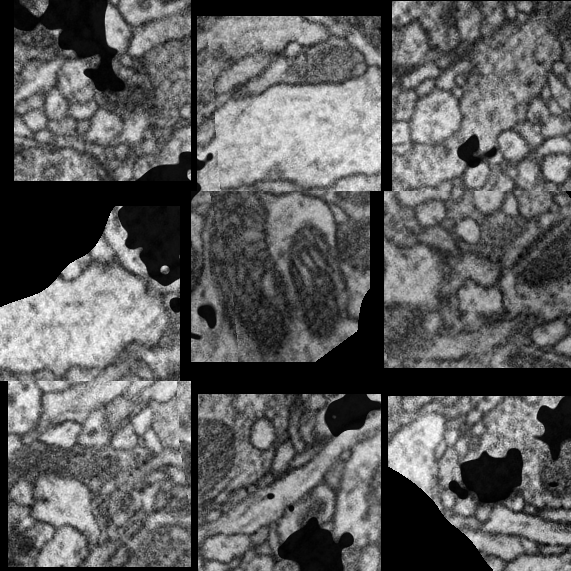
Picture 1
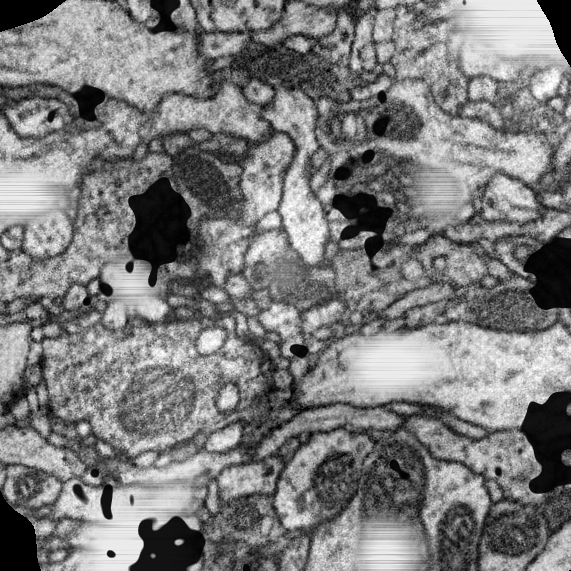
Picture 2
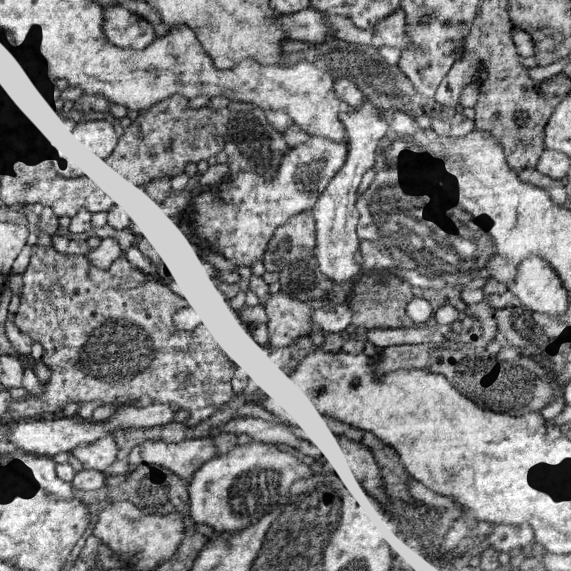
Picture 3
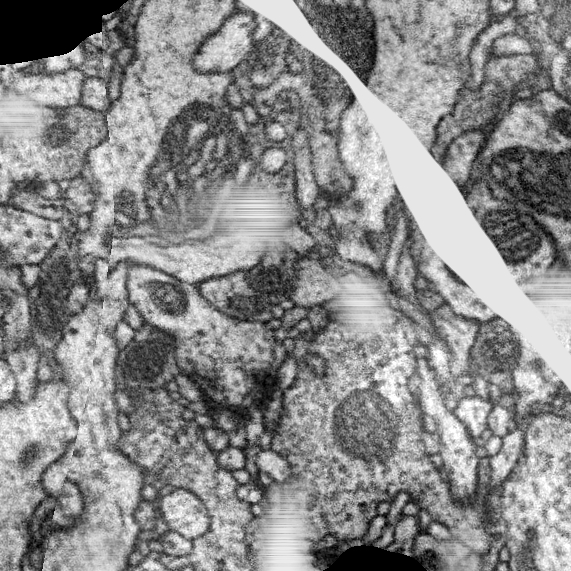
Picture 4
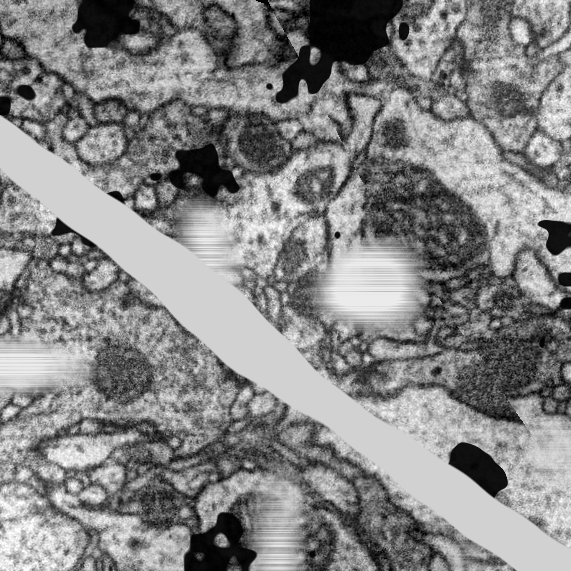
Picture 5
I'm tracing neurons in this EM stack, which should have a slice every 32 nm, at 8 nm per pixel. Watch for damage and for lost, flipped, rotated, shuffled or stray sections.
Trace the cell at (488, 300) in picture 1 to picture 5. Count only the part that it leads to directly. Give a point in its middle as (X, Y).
(532, 278)

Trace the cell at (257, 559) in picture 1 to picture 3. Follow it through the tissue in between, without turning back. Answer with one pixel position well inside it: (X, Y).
(88, 480)

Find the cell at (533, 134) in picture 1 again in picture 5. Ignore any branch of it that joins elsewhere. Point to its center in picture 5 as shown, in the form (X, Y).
(168, 192)

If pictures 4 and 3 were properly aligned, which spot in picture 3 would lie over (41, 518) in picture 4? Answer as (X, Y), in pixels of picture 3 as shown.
(148, 14)

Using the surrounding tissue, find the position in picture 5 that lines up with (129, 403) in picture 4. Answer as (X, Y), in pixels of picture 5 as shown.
(221, 117)

